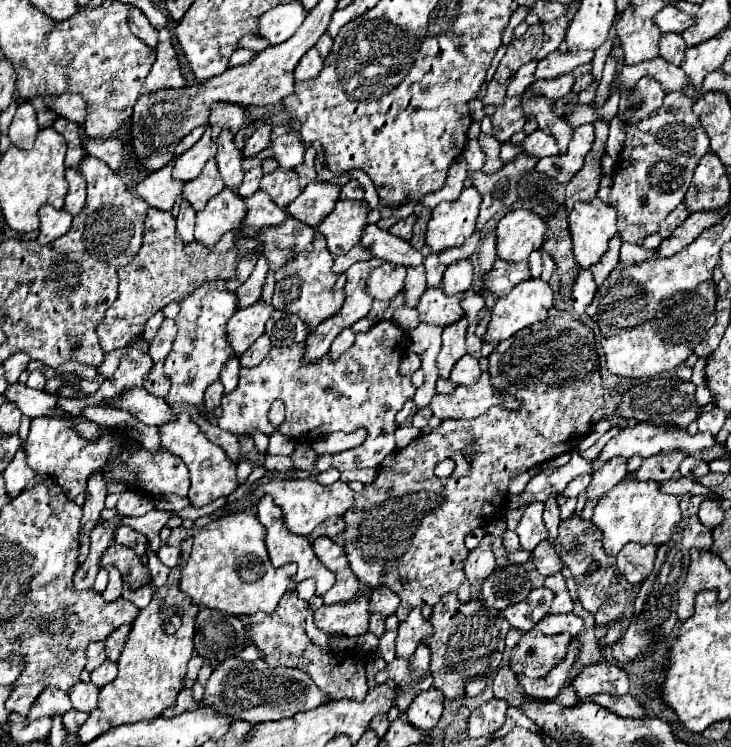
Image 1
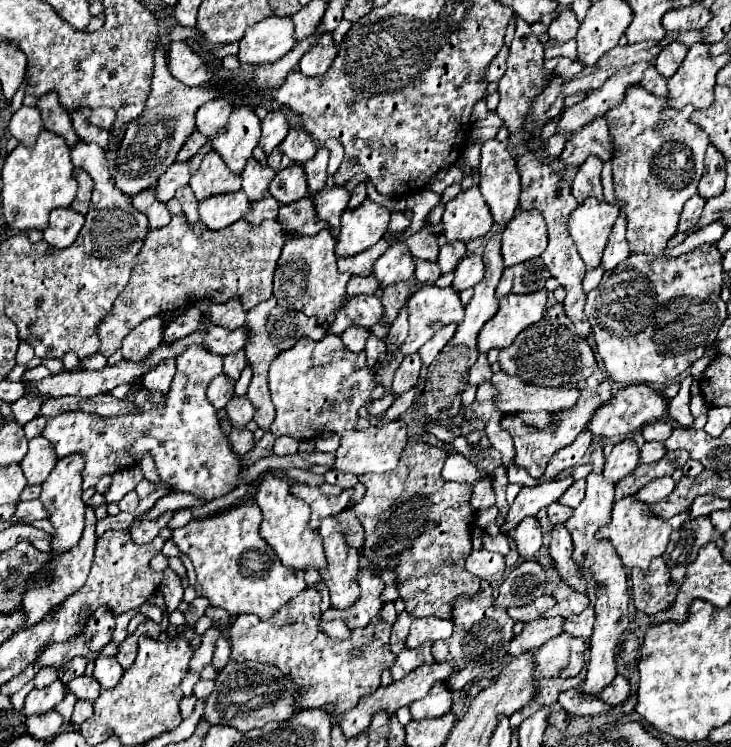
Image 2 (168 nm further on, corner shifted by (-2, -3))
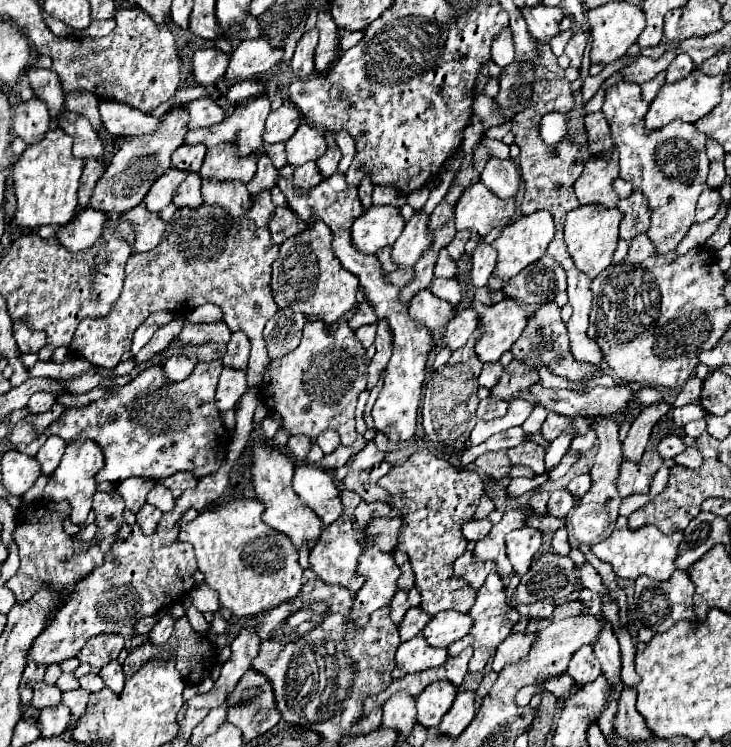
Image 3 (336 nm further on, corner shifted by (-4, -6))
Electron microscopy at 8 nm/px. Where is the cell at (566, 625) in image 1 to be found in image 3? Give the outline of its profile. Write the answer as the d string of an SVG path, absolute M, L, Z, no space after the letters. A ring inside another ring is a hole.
M518 633L518 635L510 635L502 645L498 645L494 661L492 661L492 671L500 673L506 665L520 661L522 657L528 655L530 645L534 643L534 639L538 637L538 633Z

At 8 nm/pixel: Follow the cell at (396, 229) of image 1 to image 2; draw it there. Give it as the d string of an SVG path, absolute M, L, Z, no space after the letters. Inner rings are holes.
M422 228L418 234L410 236L406 240L406 244L416 258L436 262L436 256L440 252L440 244L438 244L438 238L434 234L430 234L426 228Z

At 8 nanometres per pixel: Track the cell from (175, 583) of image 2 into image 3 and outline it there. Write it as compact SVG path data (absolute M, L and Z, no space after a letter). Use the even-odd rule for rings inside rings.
M166 613L156 625L154 629L150 631L150 641L160 645L160 643L166 643L168 637L172 635L172 629L174 629L174 617L170 613Z

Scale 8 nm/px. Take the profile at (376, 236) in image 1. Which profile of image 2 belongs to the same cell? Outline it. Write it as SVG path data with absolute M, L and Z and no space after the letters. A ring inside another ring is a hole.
M416 258L416 278L420 284L430 284L430 286L436 286L436 280L442 276L440 272L440 266L434 264L434 262L426 262L426 260L418 260Z

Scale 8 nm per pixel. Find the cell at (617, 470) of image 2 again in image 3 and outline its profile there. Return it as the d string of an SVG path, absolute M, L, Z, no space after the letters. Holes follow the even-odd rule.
M658 403L658 405L650 405L646 407L638 417L636 421L632 423L626 439L622 441L622 457L624 461L634 461L638 463L642 459L642 453L644 453L644 447L648 443L648 437L650 437L650 431L654 427L654 423L670 409L668 403Z

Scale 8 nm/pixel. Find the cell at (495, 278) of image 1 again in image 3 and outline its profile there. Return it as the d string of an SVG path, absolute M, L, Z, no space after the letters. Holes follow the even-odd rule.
M544 255L536 263L524 267L518 275L514 275L504 287L504 297L518 299L520 303L546 303L552 301L558 291L566 289L566 273L562 267Z

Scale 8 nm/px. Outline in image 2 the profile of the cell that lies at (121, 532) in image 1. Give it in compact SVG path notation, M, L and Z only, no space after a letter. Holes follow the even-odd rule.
M164 512L160 514L156 520L140 520L140 522L134 522L132 528L130 528L130 534L132 534L132 540L136 544L144 544L144 542L152 542L158 532L168 524L168 520L172 518L174 512Z

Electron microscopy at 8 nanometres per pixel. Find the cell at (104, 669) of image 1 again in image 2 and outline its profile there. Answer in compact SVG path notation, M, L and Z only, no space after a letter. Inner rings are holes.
M100 656L96 660L96 668L94 668L94 678L100 682L102 688L112 688L118 684L118 680L122 678L124 670L120 668L118 660L112 656Z

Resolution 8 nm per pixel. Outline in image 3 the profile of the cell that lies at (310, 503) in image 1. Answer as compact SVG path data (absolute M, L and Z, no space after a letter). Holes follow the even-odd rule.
M298 465L294 471L294 491L324 525L332 525L342 515L340 491L328 471L316 465Z

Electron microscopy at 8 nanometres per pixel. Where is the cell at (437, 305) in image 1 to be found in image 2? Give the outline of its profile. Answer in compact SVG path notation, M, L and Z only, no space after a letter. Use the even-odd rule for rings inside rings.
M422 286L408 300L408 320L410 334L406 342L400 346L404 354L414 354L420 350L424 342L428 342L434 332L446 324L460 324L464 318L464 306L460 302L460 294L448 288Z

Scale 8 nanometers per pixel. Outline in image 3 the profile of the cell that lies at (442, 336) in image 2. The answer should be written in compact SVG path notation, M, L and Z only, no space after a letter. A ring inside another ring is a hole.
M472 307L458 311L456 317L444 329L442 347L450 351L460 349L468 341L468 337L474 333L476 325L478 325L478 313Z

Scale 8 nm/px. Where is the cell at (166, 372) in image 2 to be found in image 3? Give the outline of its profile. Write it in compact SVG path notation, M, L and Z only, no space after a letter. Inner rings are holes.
M174 355L174 359L168 359L162 365L162 371L164 371L166 381L182 381L192 373L194 365L196 363L192 359L186 359L184 355Z

